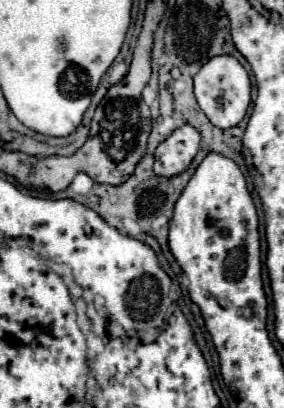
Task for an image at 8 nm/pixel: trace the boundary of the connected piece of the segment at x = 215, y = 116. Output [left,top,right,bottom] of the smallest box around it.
[194,55,252,129]

